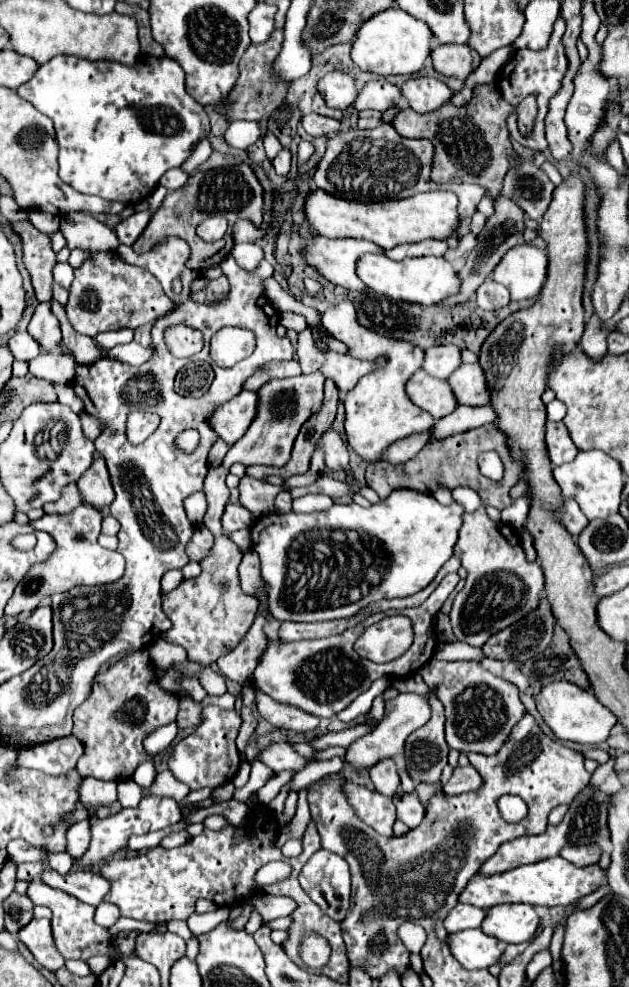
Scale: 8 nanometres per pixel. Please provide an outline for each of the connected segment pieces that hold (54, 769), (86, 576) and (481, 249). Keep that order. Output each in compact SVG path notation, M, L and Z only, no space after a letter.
M69 735L51 743L35 745L31 749L23 749L19 755L17 765L39 769L49 775L61 775L75 767L77 759L83 755L83 745L77 741L77 737Z
M81 503L77 509L65 515L43 515L31 521L31 527L49 533L57 547L47 557L47 561L37 563L27 571L27 575L21 579L21 583L17 585L13 597L5 607L5 615L11 617L19 613L31 613L41 599L53 593L69 591L79 585L103 585L119 581L125 573L125 559L121 557L119 551L109 551L97 543L97 537L101 533L101 521L103 511L87 503Z
M499 197L495 201L495 213L487 219L483 231L477 235L477 247L465 257L465 265L457 271L459 279L461 279L461 287L459 287L459 293L457 295L449 295L447 299L443 299L439 303L439 307L455 307L455 305L461 305L465 301L469 301L477 287L489 279L489 275L493 273L493 269L497 267L497 263L501 261L501 257L515 245L519 245L523 241L523 219L525 219L525 213L521 213L521 209L517 209L517 205L509 199L505 201L505 197Z

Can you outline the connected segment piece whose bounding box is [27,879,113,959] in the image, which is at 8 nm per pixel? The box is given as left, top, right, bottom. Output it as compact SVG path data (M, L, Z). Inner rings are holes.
M37 879L29 883L27 897L33 901L33 905L45 905L45 907L49 907L53 911L51 929L53 929L55 947L57 947L57 951L65 959L89 959L91 955L97 955L97 953L107 955L113 949L111 939L109 939L111 935L103 927L95 925L95 921L93 921L93 913L95 913L95 907L93 905L87 905L83 901L77 901L73 895L63 893L63 891L57 891L57 889L51 889L49 885L45 887Z

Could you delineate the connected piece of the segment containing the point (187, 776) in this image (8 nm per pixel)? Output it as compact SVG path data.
M203 707L201 713L201 725L179 745L175 747L171 759L169 759L169 769L173 775L189 785L191 789L201 789L201 787L219 787L227 781L231 781L239 769L239 751L235 747L235 739L239 733L239 727L243 725L241 715L233 711L225 711L219 707Z

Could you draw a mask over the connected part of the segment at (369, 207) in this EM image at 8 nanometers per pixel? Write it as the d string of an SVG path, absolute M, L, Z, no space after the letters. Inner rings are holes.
M313 189L305 197L305 217L313 231L325 237L367 239L383 249L423 239L445 239L457 231L457 195L451 191L419 193L409 199L391 199L377 203L359 203L337 199L323 189Z

